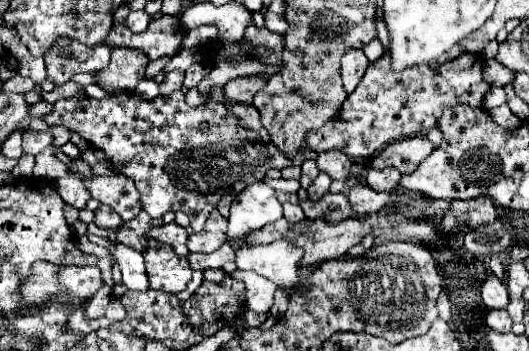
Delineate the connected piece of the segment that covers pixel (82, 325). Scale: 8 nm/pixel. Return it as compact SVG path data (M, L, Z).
M76 308L70 318L68 318L68 328L74 330L74 332L82 332L82 334L88 334L92 330L98 330L100 326L106 326L104 320L86 320L82 316L82 308Z

